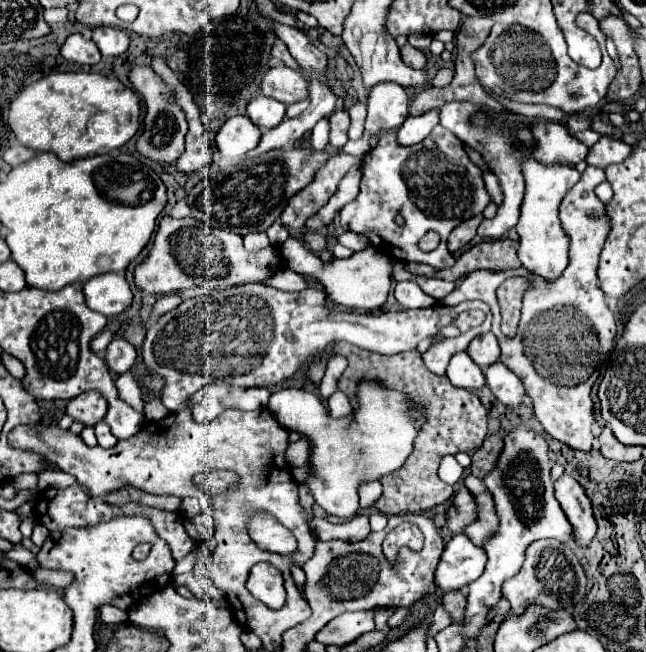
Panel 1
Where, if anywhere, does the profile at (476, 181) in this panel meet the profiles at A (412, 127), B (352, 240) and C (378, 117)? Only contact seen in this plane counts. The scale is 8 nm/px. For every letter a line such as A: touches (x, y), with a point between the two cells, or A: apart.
A: touches (414, 143)
B: touches (360, 234)
C: touches (387, 131)

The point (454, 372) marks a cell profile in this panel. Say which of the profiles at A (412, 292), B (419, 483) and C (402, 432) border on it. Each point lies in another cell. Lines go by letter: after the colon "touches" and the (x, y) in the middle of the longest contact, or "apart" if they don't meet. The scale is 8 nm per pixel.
A: apart
B: touches (456, 385)
C: apart

